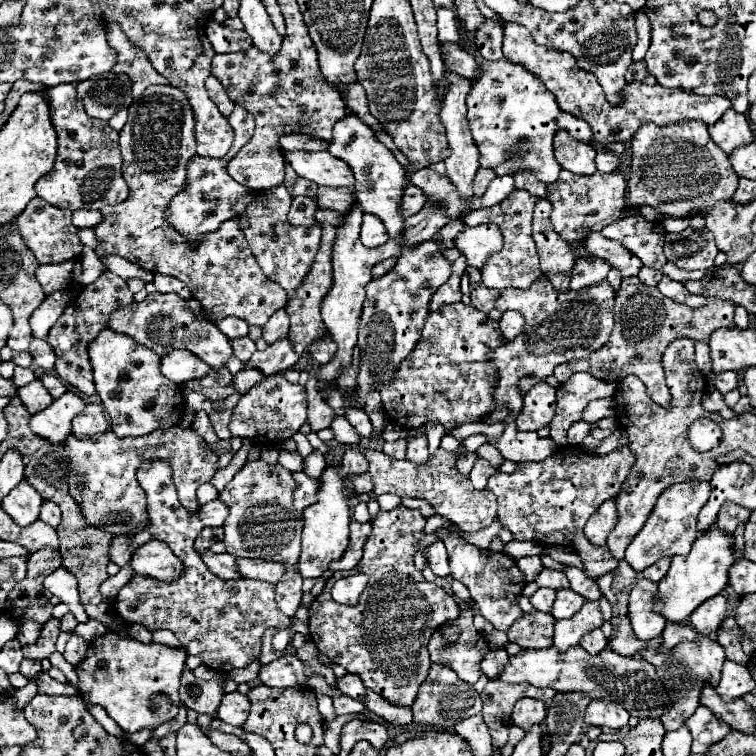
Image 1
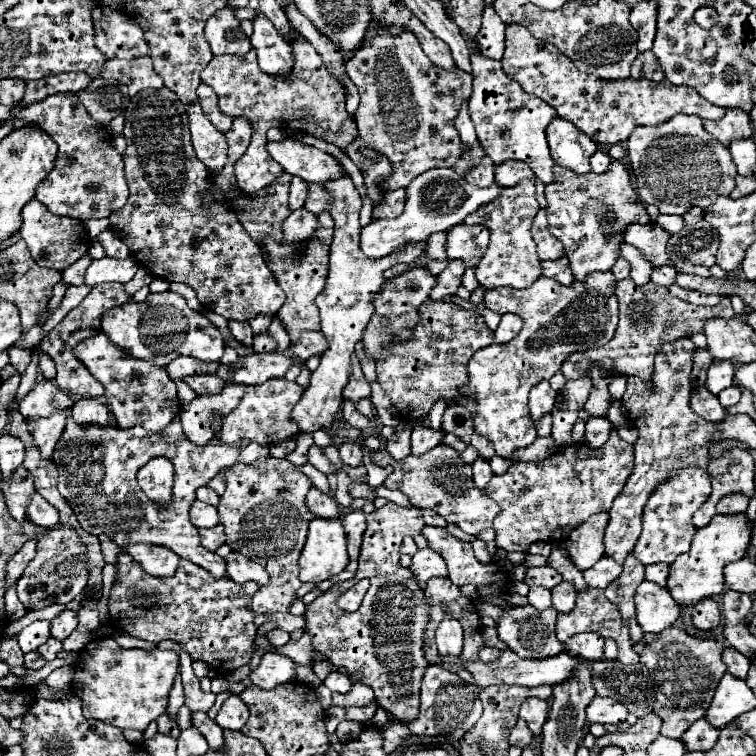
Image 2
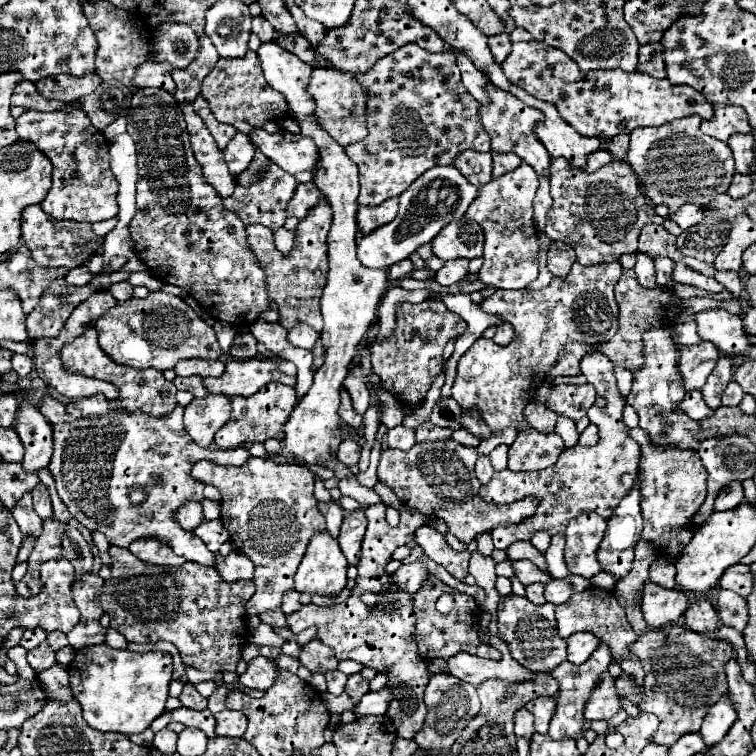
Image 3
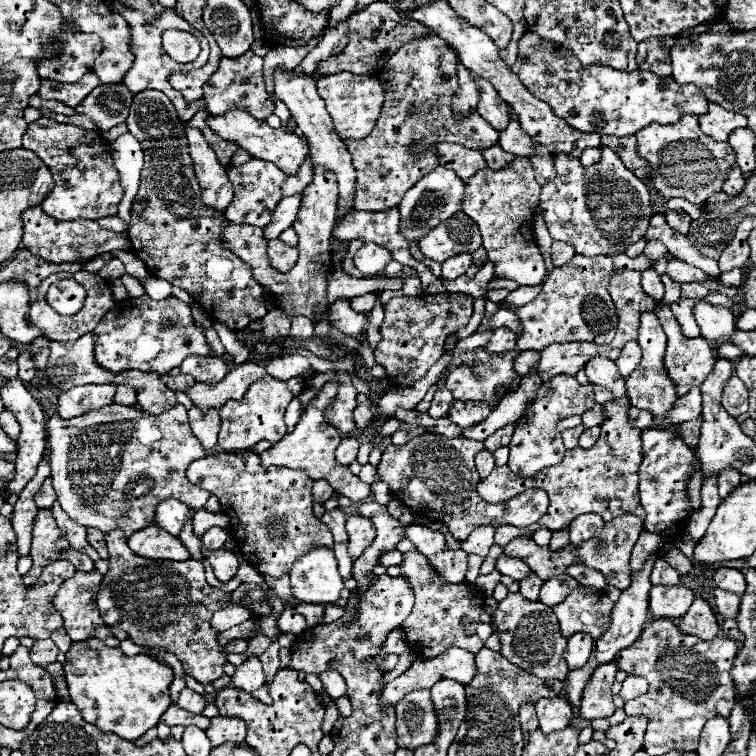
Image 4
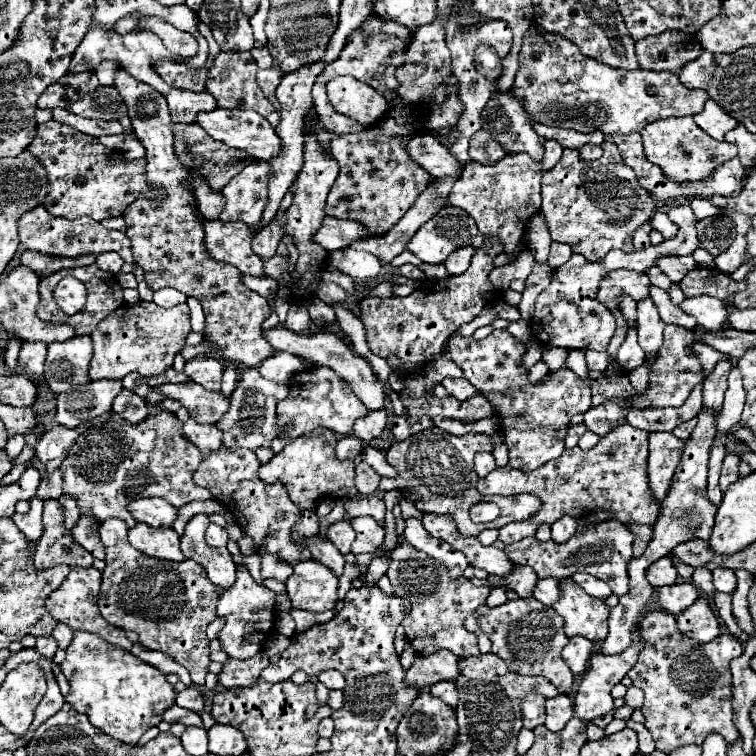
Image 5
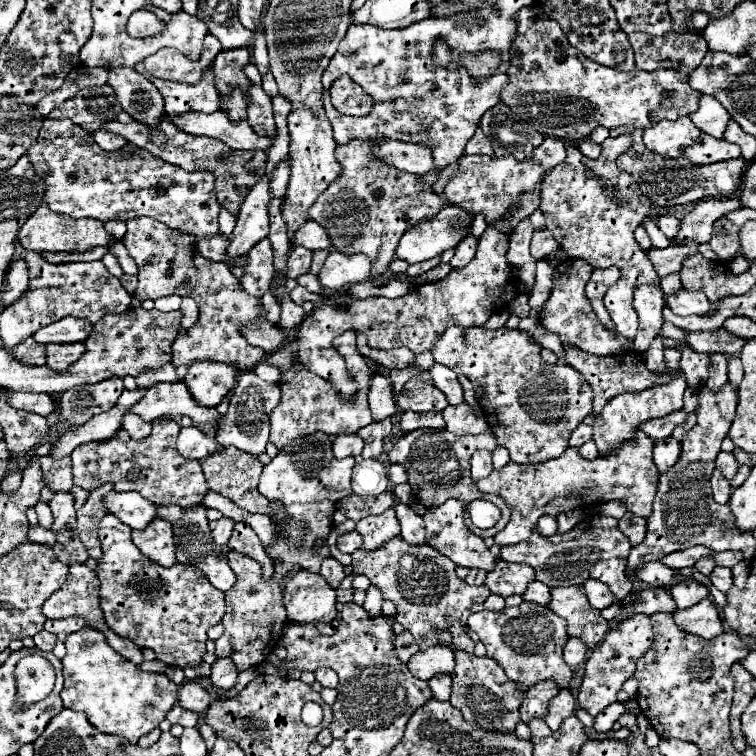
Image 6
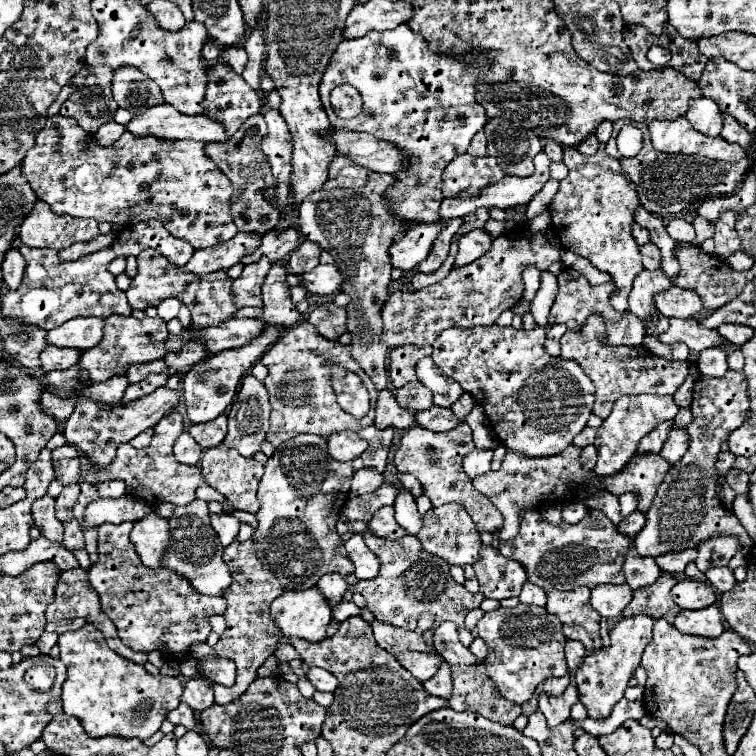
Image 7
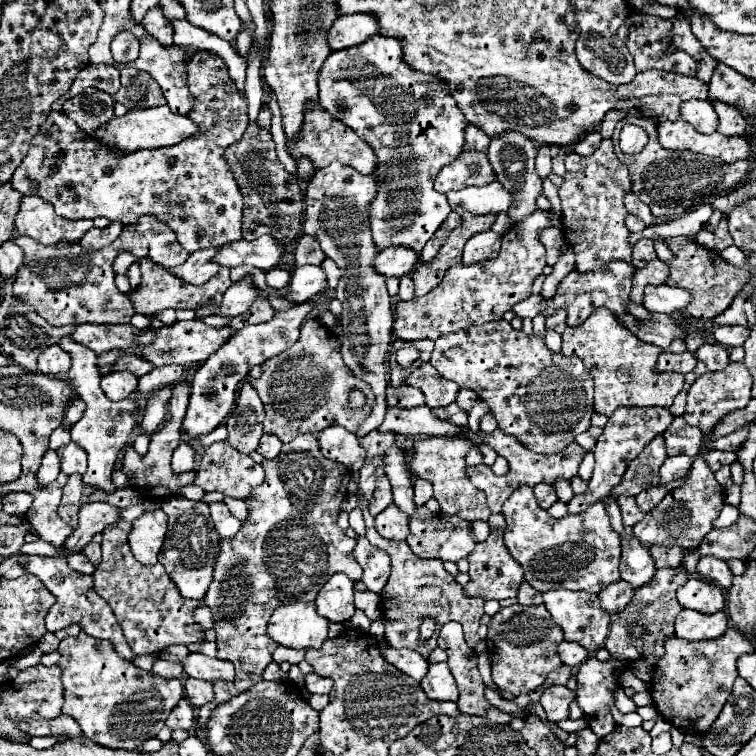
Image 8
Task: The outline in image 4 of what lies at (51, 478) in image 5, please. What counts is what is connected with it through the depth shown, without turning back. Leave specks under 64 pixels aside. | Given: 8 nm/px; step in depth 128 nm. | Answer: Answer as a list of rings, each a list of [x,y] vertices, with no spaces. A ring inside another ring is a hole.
[[[46,478],[44,484],[42,484],[42,488],[40,488],[40,492],[36,494],[36,506],[38,508],[52,508],[54,500],[56,500],[56,492],[52,488],[52,480]]]

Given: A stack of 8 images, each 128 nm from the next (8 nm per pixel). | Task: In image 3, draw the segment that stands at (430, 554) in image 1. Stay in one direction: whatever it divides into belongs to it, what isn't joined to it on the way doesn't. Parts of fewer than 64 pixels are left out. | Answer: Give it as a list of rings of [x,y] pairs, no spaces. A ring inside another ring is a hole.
[[[416,560],[416,562],[412,562],[412,564],[400,566],[400,568],[391,575],[391,579],[398,585],[398,588],[400,588],[402,592],[406,592],[406,594],[412,596],[412,594],[418,592],[418,588],[420,588],[422,582],[426,580],[426,576],[428,576],[426,566],[424,566],[420,560]]]

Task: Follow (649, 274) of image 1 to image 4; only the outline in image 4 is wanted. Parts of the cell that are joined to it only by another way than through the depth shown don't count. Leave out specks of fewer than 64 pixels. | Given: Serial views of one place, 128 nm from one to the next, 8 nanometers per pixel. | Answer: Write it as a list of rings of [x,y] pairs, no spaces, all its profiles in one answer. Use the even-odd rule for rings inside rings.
[[[650,241],[646,244],[646,248],[644,248],[644,254],[646,256],[650,256],[652,260],[656,258],[656,266],[654,266],[654,270],[658,272],[658,274],[664,274],[664,270],[666,270],[666,258],[664,258],[664,254],[666,254],[666,247],[660,241]]]

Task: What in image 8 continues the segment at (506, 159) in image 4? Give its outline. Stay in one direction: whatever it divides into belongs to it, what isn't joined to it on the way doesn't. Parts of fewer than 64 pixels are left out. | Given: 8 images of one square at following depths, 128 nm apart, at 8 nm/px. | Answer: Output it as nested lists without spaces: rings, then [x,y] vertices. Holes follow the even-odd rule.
[[[468,124],[466,126],[466,136],[464,136],[464,150],[480,150],[486,152],[490,144],[490,138],[476,126]]]

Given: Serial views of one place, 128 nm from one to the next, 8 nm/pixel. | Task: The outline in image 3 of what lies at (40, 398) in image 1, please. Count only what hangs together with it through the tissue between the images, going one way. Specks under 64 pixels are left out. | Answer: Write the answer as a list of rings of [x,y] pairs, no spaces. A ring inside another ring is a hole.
[[[46,396],[40,402],[38,410],[52,424],[52,432],[54,432],[54,454],[48,464],[48,470],[54,476],[56,490],[62,502],[82,526],[86,526],[90,532],[96,532],[96,530],[104,532],[108,542],[120,548],[128,548],[138,538],[152,536],[170,544],[172,550],[178,552],[178,556],[184,556],[186,560],[192,560],[204,566],[214,566],[214,554],[192,532],[178,528],[178,522],[174,520],[174,512],[186,502],[200,502],[204,498],[202,494],[204,483],[190,476],[190,468],[194,466],[194,462],[212,460],[216,464],[242,466],[250,456],[246,448],[242,446],[232,450],[200,448],[198,444],[194,444],[194,440],[190,440],[190,434],[184,430],[182,406],[176,406],[170,412],[170,416],[160,416],[160,418],[152,418],[142,412],[126,412],[122,408],[112,408],[110,412],[106,412],[106,416],[70,418],[62,402],[58,402],[52,396]]]

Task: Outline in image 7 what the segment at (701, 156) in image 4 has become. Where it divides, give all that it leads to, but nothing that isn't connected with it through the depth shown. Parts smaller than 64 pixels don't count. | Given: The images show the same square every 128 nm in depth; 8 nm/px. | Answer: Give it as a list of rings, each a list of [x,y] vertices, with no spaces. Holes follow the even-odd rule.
[[[686,118],[672,122],[650,122],[652,144],[660,152],[680,152],[680,154],[700,154],[712,160],[738,162],[746,156],[740,144],[730,144],[720,136],[710,138],[696,132]]]

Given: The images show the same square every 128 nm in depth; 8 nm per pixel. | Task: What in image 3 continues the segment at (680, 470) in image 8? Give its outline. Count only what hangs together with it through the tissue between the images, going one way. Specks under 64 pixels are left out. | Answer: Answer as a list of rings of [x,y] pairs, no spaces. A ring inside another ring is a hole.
[[[590,352],[582,358],[582,374],[588,378],[588,382],[596,388],[596,404],[588,410],[588,418],[592,424],[600,430],[600,440],[592,448],[574,446],[566,448],[560,454],[560,460],[538,472],[512,472],[512,470],[500,470],[494,472],[492,480],[484,486],[480,486],[480,496],[486,502],[492,504],[510,504],[516,500],[522,500],[526,496],[536,496],[540,500],[536,516],[528,518],[526,522],[518,526],[496,526],[492,530],[494,546],[500,550],[506,550],[510,544],[518,540],[530,540],[534,532],[546,530],[550,534],[564,532],[566,522],[578,514],[584,512],[596,512],[596,514],[608,514],[612,516],[614,508],[620,504],[620,500],[634,488],[634,480],[638,476],[638,462],[640,462],[640,446],[636,440],[628,436],[628,428],[622,422],[622,412],[626,406],[624,396],[620,394],[614,378],[614,364],[598,352]]]

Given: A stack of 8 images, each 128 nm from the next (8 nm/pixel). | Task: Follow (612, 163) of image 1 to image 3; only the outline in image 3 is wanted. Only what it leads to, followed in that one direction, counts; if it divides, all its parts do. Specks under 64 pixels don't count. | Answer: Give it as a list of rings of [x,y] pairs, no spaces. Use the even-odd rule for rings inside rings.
[[[596,150],[596,152],[592,152],[590,156],[588,156],[588,164],[586,164],[586,172],[596,172],[600,166],[604,166],[604,164],[608,164],[612,160],[612,156],[610,156],[610,152],[608,150]]]

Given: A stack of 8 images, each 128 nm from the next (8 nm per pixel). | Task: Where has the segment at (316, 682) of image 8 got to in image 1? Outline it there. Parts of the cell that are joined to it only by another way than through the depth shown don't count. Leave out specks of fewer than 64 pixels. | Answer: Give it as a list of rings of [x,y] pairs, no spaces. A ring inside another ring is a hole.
[[[346,674],[342,678],[336,678],[336,688],[342,694],[346,694],[346,696],[350,696],[354,700],[364,700],[364,690],[366,688],[364,688],[362,680],[358,676],[354,676],[354,674]]]

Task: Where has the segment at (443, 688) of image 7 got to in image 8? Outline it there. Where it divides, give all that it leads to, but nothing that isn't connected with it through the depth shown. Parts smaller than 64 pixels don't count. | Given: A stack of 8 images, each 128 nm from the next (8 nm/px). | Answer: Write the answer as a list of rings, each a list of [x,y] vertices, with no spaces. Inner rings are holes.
[[[446,662],[430,664],[428,674],[420,680],[420,686],[426,692],[426,696],[430,696],[430,700],[438,700],[438,702],[458,700],[458,686]]]

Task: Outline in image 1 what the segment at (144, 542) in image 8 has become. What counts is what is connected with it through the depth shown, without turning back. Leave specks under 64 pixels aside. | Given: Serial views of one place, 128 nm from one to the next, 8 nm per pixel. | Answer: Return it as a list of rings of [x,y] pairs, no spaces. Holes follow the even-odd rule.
[[[150,540],[132,552],[130,560],[134,572],[152,576],[162,582],[172,582],[182,574],[182,562],[172,554],[168,544]]]

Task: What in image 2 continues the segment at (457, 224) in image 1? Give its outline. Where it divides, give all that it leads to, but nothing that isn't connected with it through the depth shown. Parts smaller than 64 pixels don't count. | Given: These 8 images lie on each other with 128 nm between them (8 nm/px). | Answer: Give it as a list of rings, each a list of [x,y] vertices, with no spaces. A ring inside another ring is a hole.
[[[438,232],[438,234],[432,234],[426,242],[426,254],[434,260],[446,260],[446,232]]]

